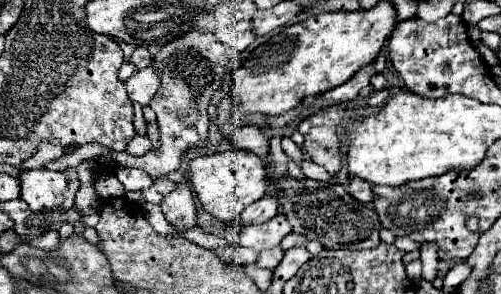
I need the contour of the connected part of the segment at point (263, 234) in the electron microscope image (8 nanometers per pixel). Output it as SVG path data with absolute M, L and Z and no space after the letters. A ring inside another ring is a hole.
M275 216L267 222L263 222L263 224L245 226L243 232L239 234L239 244L259 252L259 250L265 250L265 248L279 246L283 236L287 236L289 232L291 232L291 226L289 226L287 218L285 216Z

